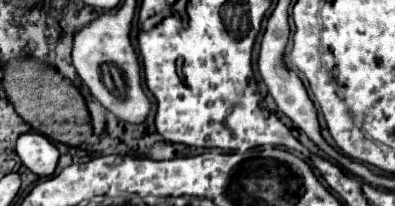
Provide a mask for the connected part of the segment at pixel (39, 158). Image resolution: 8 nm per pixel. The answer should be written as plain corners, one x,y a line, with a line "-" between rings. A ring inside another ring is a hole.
22,134
16,142
16,152
22,164
40,178
48,178
54,174
60,156
58,148
42,134

